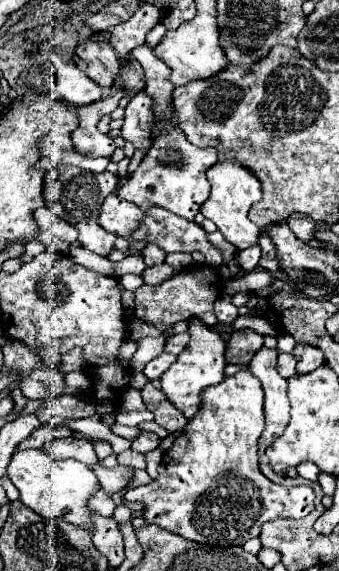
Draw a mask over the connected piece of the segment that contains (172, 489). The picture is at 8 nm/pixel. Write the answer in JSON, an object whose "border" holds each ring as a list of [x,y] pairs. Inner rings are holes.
{"border":[[[242,369],[236,375],[226,377],[222,383],[204,389],[202,407],[188,427],[174,439],[174,445],[164,453],[158,467],[158,477],[144,487],[128,489],[124,499],[144,503],[144,519],[156,523],[184,539],[196,543],[208,543],[218,547],[244,545],[248,539],[258,537],[260,527],[266,521],[290,517],[302,519],[314,509],[314,491],[308,485],[284,487],[266,479],[258,469],[258,437],[264,429],[264,391],[260,381]]]}

